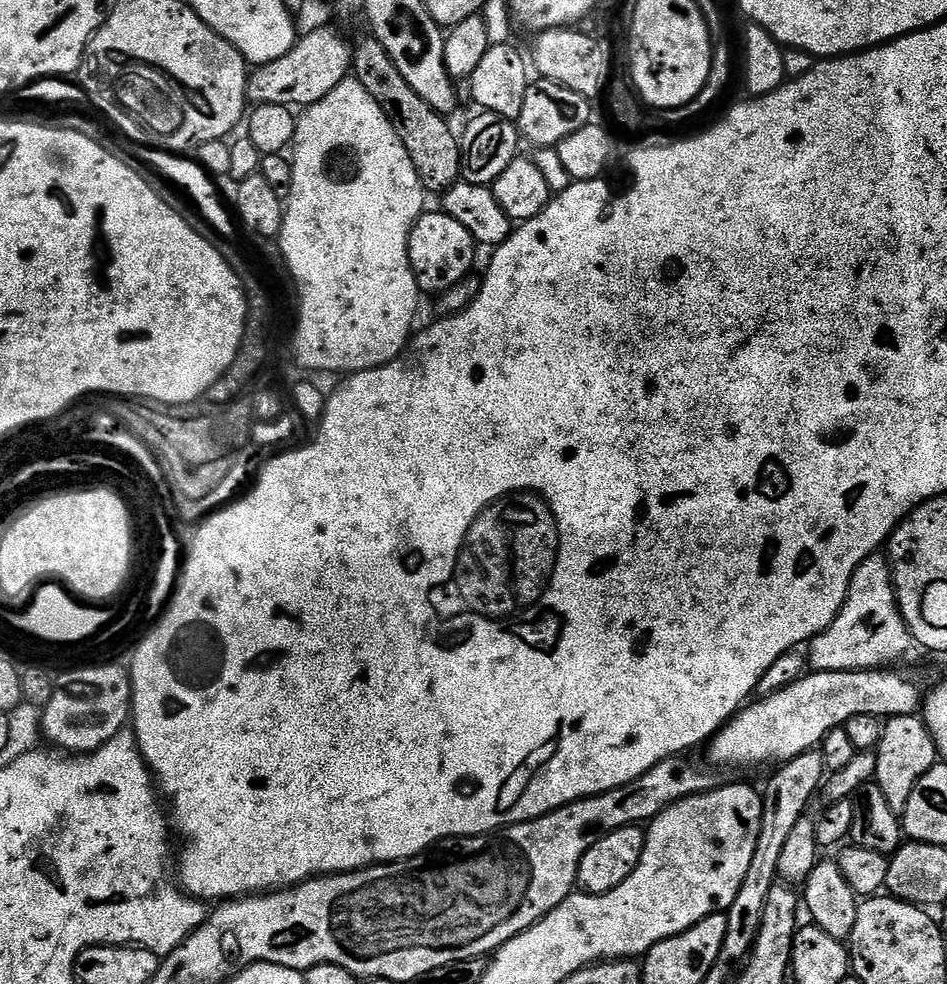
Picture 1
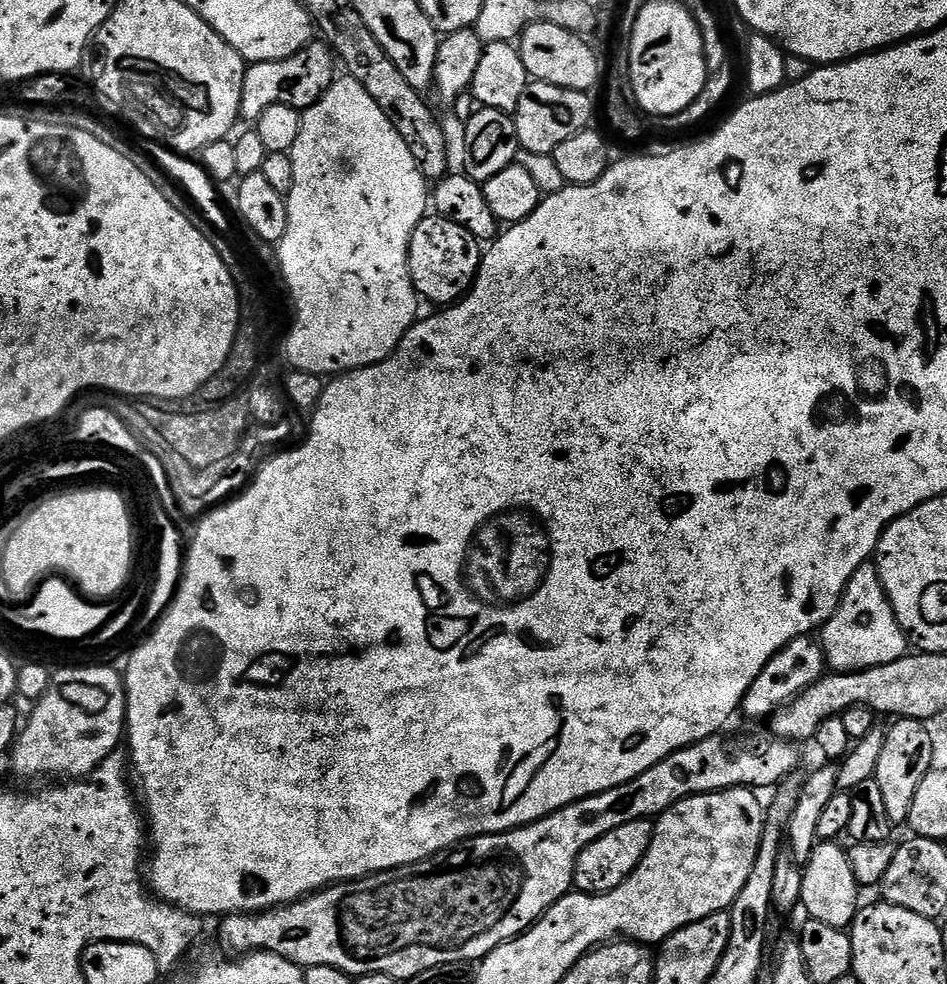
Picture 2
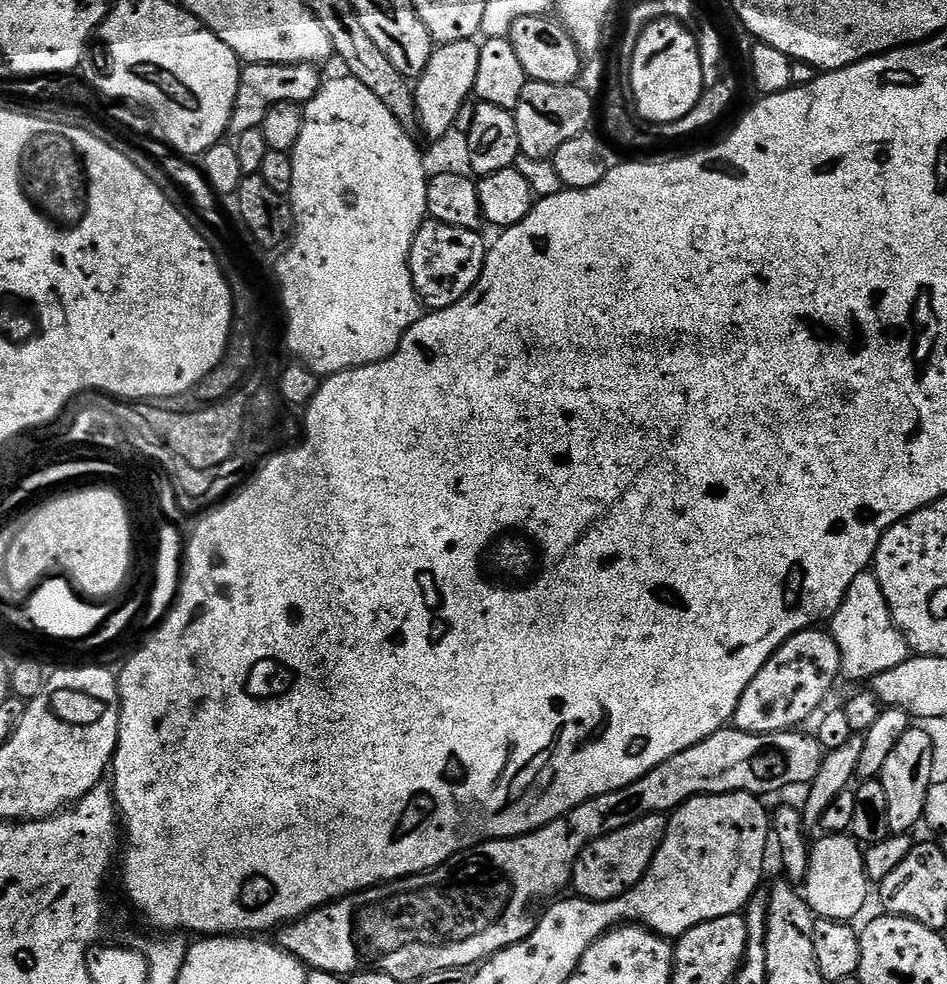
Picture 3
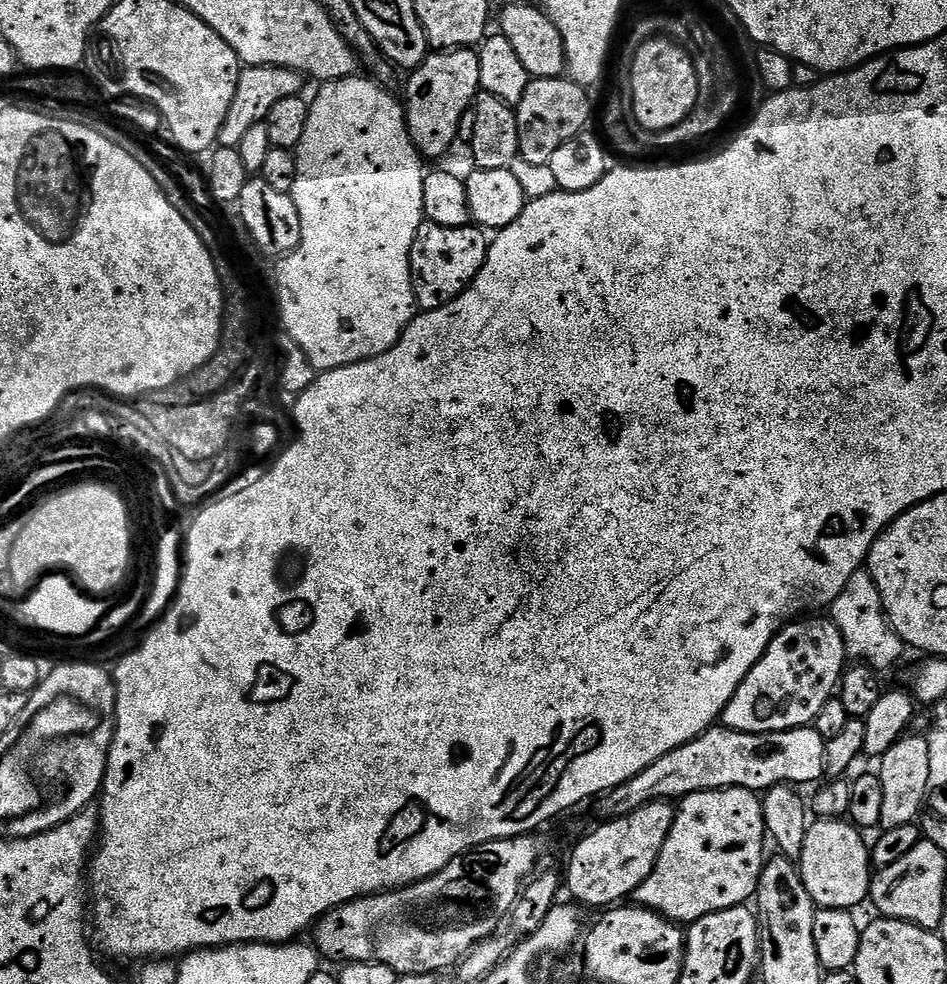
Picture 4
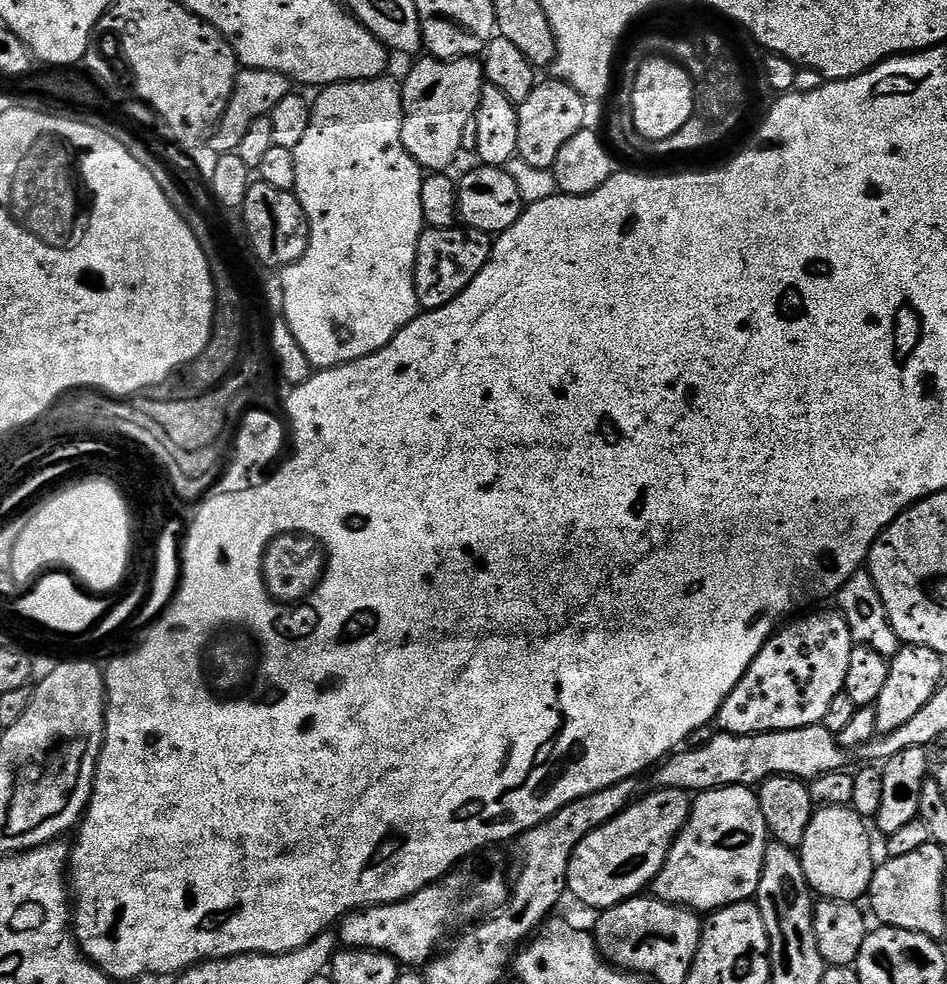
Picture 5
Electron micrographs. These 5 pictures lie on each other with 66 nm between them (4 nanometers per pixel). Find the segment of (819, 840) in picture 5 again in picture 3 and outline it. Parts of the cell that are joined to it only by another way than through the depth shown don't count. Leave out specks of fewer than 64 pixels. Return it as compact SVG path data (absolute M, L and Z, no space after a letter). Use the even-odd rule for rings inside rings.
M824 834L821 840L811 845L808 854L808 872L802 881L802 895L812 911L813 917L822 920L855 921L855 916L864 908L868 900L870 881L864 869L864 854L861 845L848 834Z

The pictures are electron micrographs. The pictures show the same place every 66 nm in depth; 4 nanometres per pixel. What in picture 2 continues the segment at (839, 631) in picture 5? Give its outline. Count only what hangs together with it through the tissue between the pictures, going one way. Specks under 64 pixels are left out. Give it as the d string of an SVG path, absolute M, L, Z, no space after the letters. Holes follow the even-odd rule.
M799 636L794 642L787 644L781 652L774 654L774 658L770 658L770 662L762 670L762 674L754 678L750 690L744 695L743 715L748 715L752 720L767 721L780 709L787 708L810 686L818 683L824 675L826 675L826 661L824 647L819 639L812 636Z

